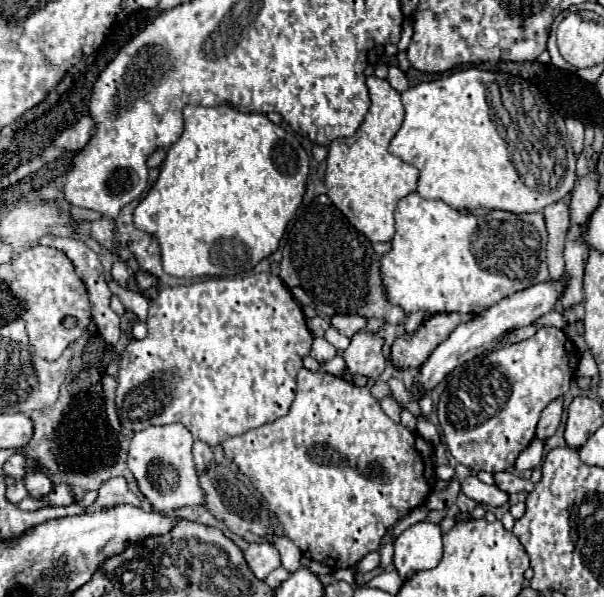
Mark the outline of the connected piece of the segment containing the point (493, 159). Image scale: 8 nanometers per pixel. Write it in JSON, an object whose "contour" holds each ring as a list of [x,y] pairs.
{"contour":[[[480,68],[456,70],[448,78],[434,80],[434,82],[422,82],[414,88],[408,88],[406,92],[402,92],[402,104],[404,104],[406,116],[404,116],[404,122],[402,122],[398,134],[390,142],[390,152],[420,170],[416,192],[422,198],[442,200],[448,206],[452,206],[454,210],[490,208],[490,210],[508,210],[514,214],[524,214],[524,212],[542,212],[548,204],[554,204],[554,202],[562,200],[566,194],[570,194],[576,184],[576,154],[568,142],[564,118],[556,112],[556,108],[552,108],[552,104],[546,100],[546,96],[534,84],[530,84],[528,80],[524,80],[520,76],[488,72],[488,70],[480,70]]]}

